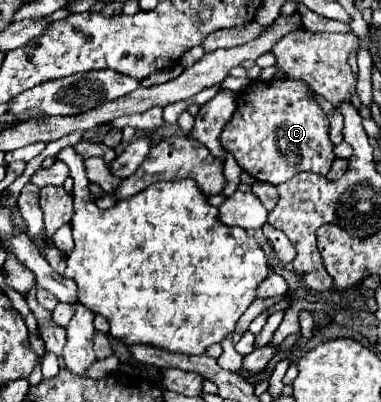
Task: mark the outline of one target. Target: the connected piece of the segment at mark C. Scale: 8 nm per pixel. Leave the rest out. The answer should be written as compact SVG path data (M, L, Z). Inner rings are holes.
M269 80L249 84L237 102L233 118L221 132L221 144L233 152L237 164L255 180L283 184L299 172L325 176L335 160L327 132L327 118L301 80Z

